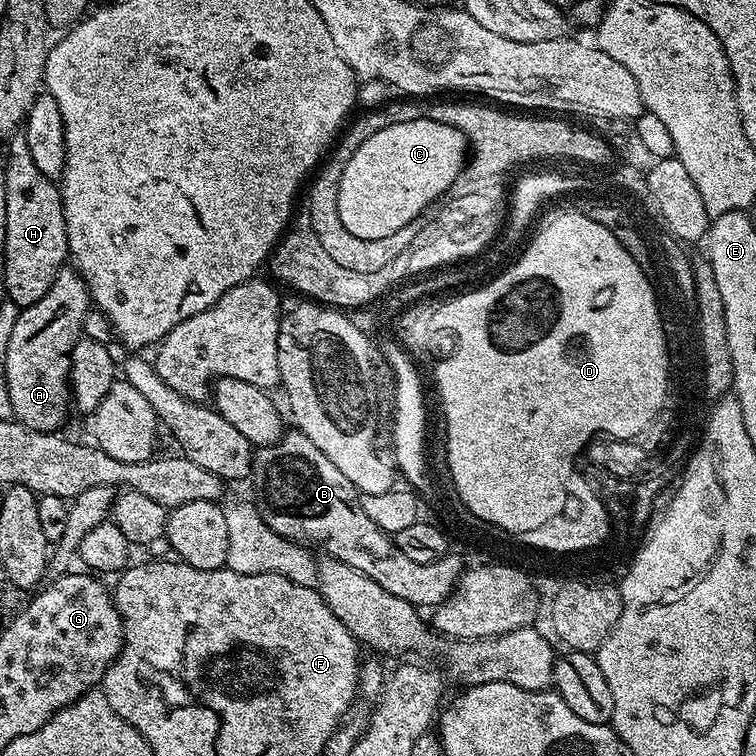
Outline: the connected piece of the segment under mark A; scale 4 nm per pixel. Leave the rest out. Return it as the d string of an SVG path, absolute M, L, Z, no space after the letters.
M65 266L61 268L60 272L54 278L54 282L50 286L50 290L46 290L46 294L42 294L42 298L38 298L38 302L34 302L30 306L26 306L20 310L18 314L18 322L14 322L14 330L10 334L10 346L6 346L6 390L10 394L10 406L12 407L12 414L15 419L19 420L21 424L25 424L27 428L33 428L39 432L56 432L64 424L64 419L68 416L68 408L73 403L72 385L69 383L69 376L71 374L71 352L78 339L82 336L84 331L84 319L90 310L92 304L92 296L88 293L88 287L83 278L80 277L79 272L75 267Z

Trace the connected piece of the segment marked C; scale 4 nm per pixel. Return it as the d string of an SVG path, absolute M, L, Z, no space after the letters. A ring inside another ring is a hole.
M428 119L398 122L394 126L386 126L386 130L378 130L378 134L370 134L370 138L366 138L366 142L362 142L362 146L358 146L358 150L354 152L350 162L346 164L345 173L342 174L341 186L338 190L338 213L342 218L343 225L346 226L346 230L357 238L362 239L386 238L388 235L394 234L395 231L406 226L424 207L430 206L431 203L434 203L448 190L449 186L463 170L469 152L469 141L458 129L455 129L454 126L442 125L440 122Z

